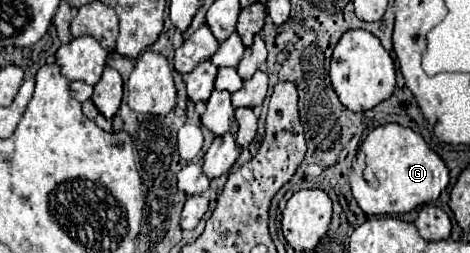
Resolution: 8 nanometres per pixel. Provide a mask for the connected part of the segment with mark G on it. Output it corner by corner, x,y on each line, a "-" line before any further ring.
398,123
376,127
360,145
360,161
350,171
354,199
366,215
400,215
424,203
436,201
448,187
448,169
444,161
426,145
420,133

